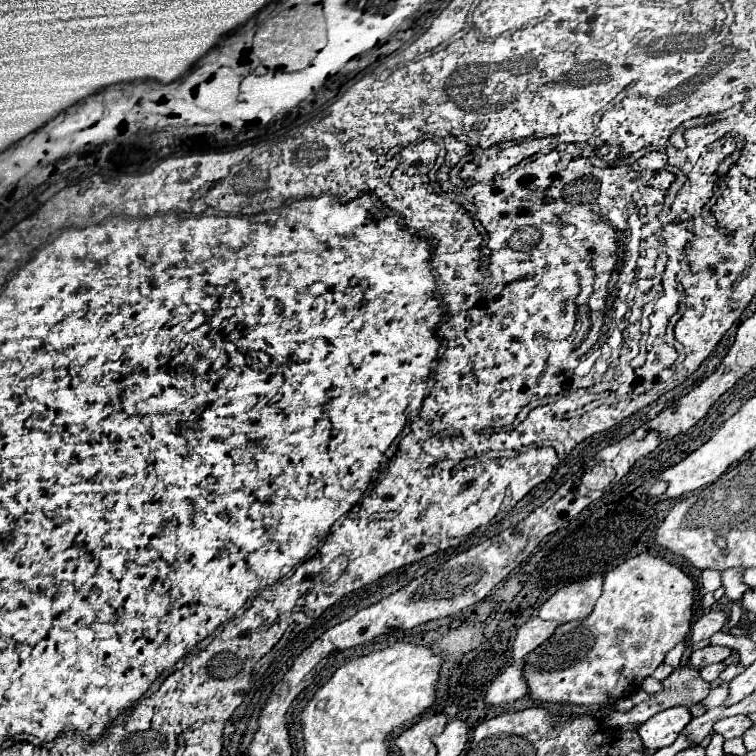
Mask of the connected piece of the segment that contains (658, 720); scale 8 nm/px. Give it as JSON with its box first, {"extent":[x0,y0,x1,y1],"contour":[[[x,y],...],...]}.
{"extent":[639,706,693,750],"contour":[[[683,706],[659,712],[657,716],[649,718],[645,724],[639,726],[639,736],[643,740],[643,746],[649,750],[671,746],[691,718],[693,716],[689,708],[683,708]]]}

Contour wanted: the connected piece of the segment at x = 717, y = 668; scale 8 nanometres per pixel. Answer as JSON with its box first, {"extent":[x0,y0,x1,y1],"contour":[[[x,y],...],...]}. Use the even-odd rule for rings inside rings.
{"extent":[701,662,725,682],"contour":[[[719,662],[719,664],[709,664],[709,666],[705,666],[703,670],[701,670],[701,678],[703,680],[707,680],[707,682],[713,682],[715,678],[719,678],[719,674],[725,670],[725,662]]]}

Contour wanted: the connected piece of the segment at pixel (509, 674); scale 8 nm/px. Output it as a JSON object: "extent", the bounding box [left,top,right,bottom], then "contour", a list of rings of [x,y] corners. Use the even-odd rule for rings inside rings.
{"extent":[485,662,529,706],"contour":[[[515,662],[501,676],[497,676],[485,694],[485,702],[493,706],[501,706],[505,702],[513,702],[529,694],[523,668],[525,668],[523,662]]]}

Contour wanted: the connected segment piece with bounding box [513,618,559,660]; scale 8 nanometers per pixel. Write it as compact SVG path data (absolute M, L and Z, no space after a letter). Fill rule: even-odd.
M531 618L529 622L525 622L515 638L513 644L513 658L515 660L523 660L527 654L531 654L537 646L541 646L557 628L557 622L547 622L541 618Z

